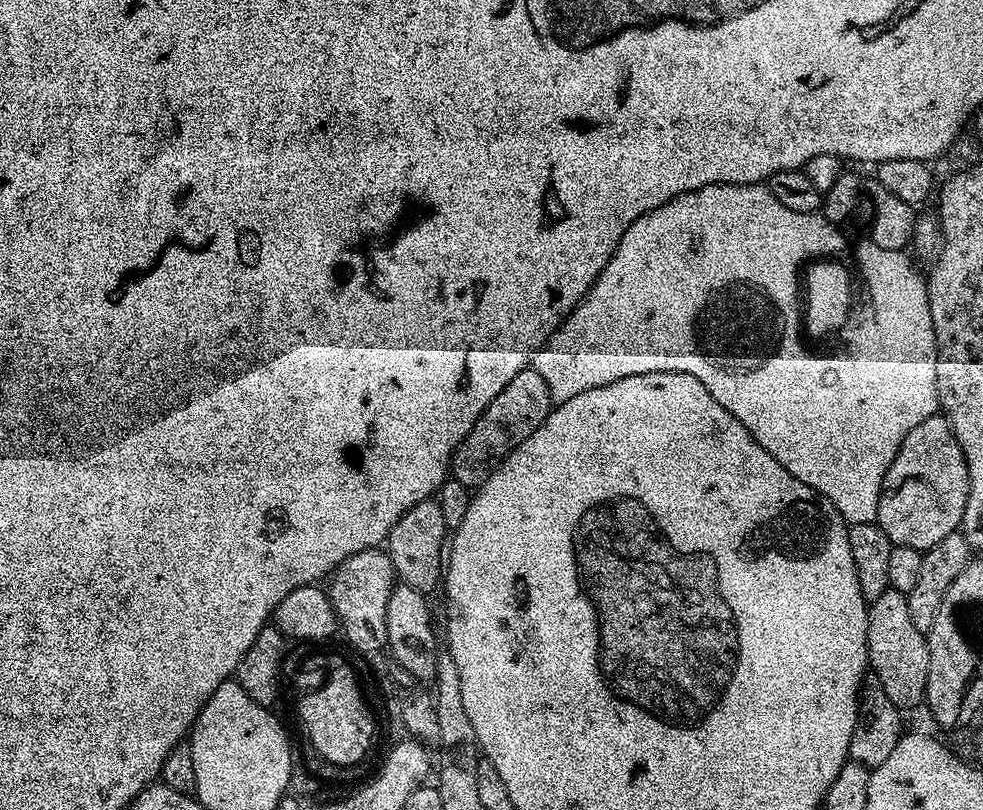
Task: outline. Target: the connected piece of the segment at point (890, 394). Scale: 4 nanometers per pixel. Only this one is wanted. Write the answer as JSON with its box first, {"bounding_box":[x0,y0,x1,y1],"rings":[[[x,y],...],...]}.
{"bounding_box":[530,183,940,525],"rings":[[[763,183],[711,184],[710,186],[702,186],[698,190],[690,190],[686,194],[678,194],[678,198],[674,198],[670,202],[666,202],[646,214],[642,214],[632,223],[630,230],[626,230],[622,234],[622,238],[618,242],[618,246],[614,250],[610,262],[606,262],[602,274],[598,274],[598,278],[594,282],[592,289],[585,294],[578,307],[556,327],[554,334],[549,340],[533,354],[530,367],[538,370],[538,374],[542,374],[542,379],[546,381],[546,386],[550,386],[550,394],[552,395],[553,401],[556,402],[565,400],[566,398],[574,398],[574,394],[582,394],[586,390],[594,390],[598,386],[606,386],[610,382],[618,382],[618,378],[630,378],[631,376],[654,374],[655,372],[681,372],[682,374],[691,374],[692,377],[698,378],[698,382],[702,382],[702,386],[706,386],[706,390],[710,390],[710,395],[714,397],[714,402],[718,402],[718,406],[723,406],[725,410],[730,410],[730,414],[734,414],[734,418],[738,418],[738,422],[742,422],[742,426],[746,426],[746,430],[750,430],[750,434],[756,439],[758,446],[762,446],[762,450],[766,450],[766,454],[770,454],[782,467],[790,470],[790,474],[794,474],[794,478],[798,478],[798,482],[806,482],[806,486],[810,486],[815,492],[819,492],[821,496],[828,499],[838,510],[838,514],[845,522],[849,525],[874,524],[876,523],[876,515],[878,514],[878,498],[882,490],[882,482],[884,481],[886,470],[890,470],[890,462],[894,462],[894,454],[898,454],[898,450],[902,446],[906,434],[910,434],[910,430],[914,430],[914,426],[918,426],[918,422],[926,422],[926,418],[937,415],[940,399],[936,393],[936,339],[934,338],[934,326],[930,318],[928,285],[925,277],[921,273],[919,276],[911,262],[908,261],[909,253],[907,251],[882,250],[882,246],[874,246],[871,239],[864,238],[859,241],[860,264],[866,264],[866,254],[872,252],[872,274],[876,278],[876,286],[878,286],[880,298],[882,298],[880,304],[876,304],[876,318],[871,319],[868,346],[852,344],[852,352],[845,352],[844,356],[834,356],[829,357],[828,360],[824,360],[823,357],[808,356],[808,352],[804,352],[804,348],[800,348],[800,344],[796,344],[796,288],[792,288],[792,272],[796,272],[796,260],[800,260],[800,256],[807,256],[810,252],[832,252],[832,248],[840,248],[840,239],[843,236],[845,236],[845,233],[837,225],[830,223],[823,214],[799,212],[798,210],[789,210],[786,206],[782,206],[782,202],[778,202],[778,198],[774,198],[774,194]]]}

